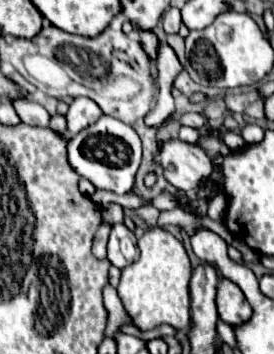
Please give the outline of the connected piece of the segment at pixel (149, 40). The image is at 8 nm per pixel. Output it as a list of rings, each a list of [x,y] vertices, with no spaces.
[[[139,30],[139,42],[141,42],[141,48],[145,50],[145,54],[149,56],[149,60],[155,64],[157,62],[157,54],[159,54],[159,46],[161,46],[161,42],[159,42],[159,38],[155,36],[155,32],[151,32],[151,30]]]

